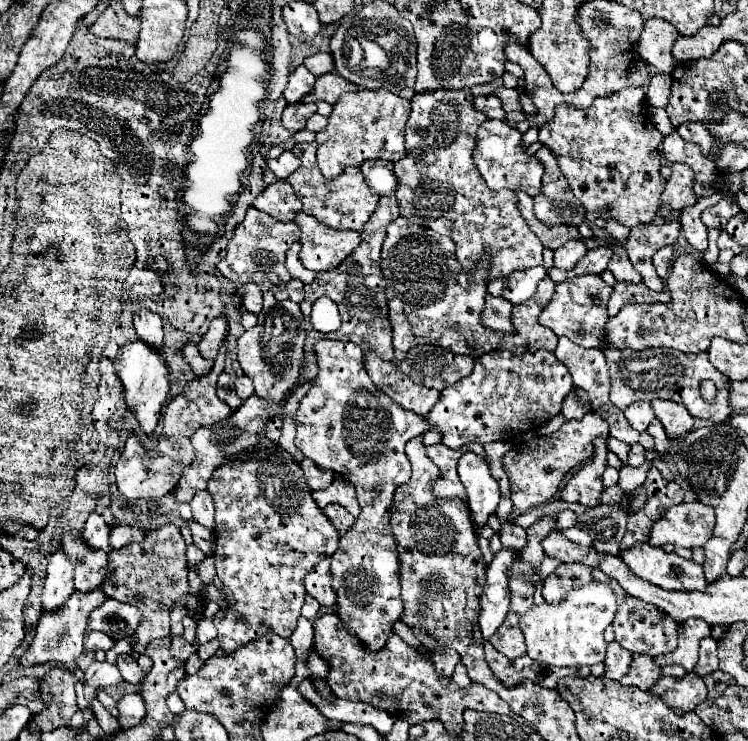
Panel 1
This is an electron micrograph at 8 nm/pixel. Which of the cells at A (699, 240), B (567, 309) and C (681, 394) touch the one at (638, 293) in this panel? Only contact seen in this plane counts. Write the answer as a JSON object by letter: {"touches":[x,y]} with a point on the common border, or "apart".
{"A":"apart","B":{"touches":[607,302]},"C":"apart"}

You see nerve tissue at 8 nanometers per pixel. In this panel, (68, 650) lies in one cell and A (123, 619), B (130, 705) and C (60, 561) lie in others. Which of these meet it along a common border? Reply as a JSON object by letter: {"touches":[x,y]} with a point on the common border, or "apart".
{"A":{"touches":[93,609]},"B":"apart","C":{"touches":[61,605]}}

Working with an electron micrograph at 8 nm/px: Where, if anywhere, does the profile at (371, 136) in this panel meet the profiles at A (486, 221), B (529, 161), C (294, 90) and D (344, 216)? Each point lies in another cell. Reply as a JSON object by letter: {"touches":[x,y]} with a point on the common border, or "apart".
{"A":{"touches":[404,133]},"B":"apart","C":"apart","D":{"touches":[322,172]}}

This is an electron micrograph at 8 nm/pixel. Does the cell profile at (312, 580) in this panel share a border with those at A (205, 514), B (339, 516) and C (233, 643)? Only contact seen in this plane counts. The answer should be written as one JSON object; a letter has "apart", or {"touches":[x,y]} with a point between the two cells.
{"A":"apart","B":"apart","C":{"touches":[311,571]}}

